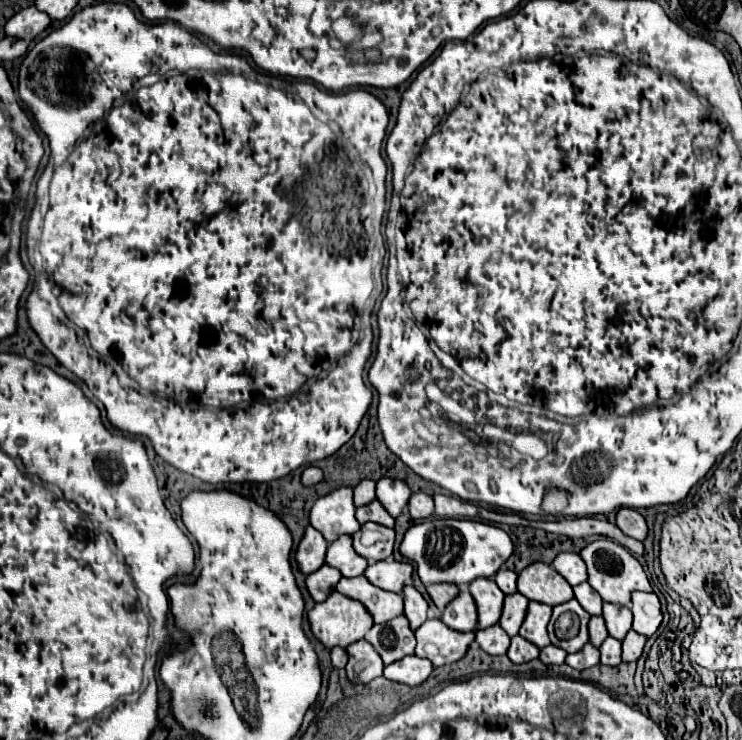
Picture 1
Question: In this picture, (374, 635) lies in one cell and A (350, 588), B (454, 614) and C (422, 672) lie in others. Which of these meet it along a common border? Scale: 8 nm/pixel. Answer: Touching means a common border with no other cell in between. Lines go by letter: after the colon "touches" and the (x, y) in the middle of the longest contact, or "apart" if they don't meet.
A: touches (387, 621)
B: apart
C: touches (400, 659)

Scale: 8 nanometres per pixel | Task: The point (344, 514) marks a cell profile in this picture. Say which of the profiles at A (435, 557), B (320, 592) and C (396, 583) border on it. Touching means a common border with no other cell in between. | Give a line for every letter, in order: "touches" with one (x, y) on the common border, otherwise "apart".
A: apart
B: apart
C: apart

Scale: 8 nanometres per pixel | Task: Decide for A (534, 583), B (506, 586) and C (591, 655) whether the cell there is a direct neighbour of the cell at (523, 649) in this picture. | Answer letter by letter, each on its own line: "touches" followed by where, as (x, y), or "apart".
A: apart
B: apart
C: apart

